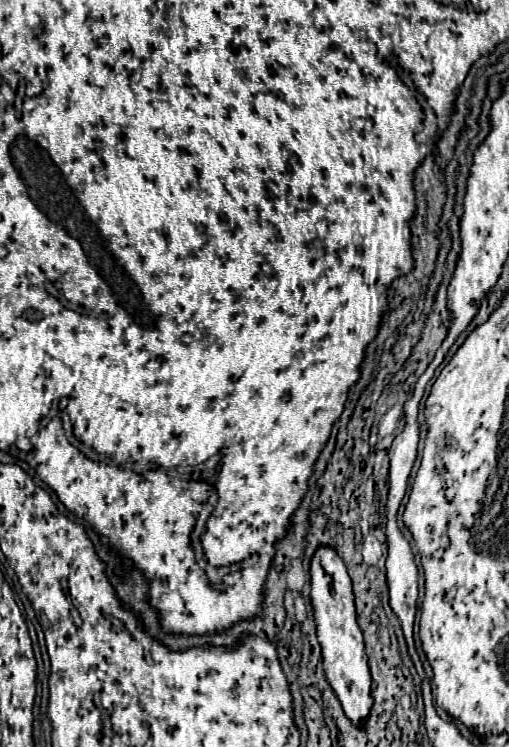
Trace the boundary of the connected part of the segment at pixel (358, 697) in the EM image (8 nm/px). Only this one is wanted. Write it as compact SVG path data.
M319 548L311 562L311 602L317 622L317 640L323 650L323 670L335 690L345 716L355 724L363 726L373 708L371 696L371 672L365 654L365 640L357 624L355 600L351 590L351 578L343 560L331 548Z

